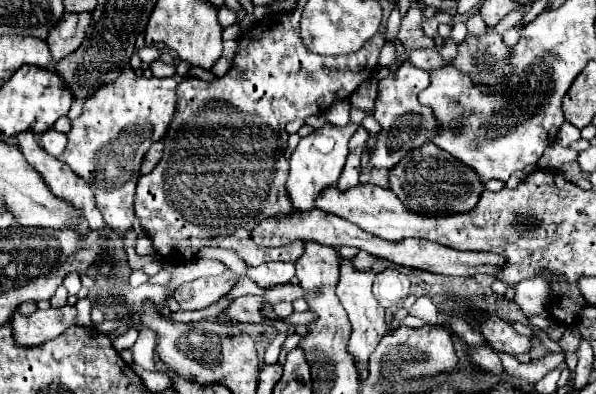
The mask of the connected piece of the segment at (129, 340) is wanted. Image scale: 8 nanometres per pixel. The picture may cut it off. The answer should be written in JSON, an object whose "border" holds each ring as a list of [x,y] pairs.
{"border":[[[129,328],[123,336],[119,336],[119,338],[115,338],[113,340],[113,348],[117,350],[117,352],[121,352],[121,350],[125,350],[125,348],[129,348],[129,346],[133,346],[133,342],[137,340],[137,330],[135,328]]]}

